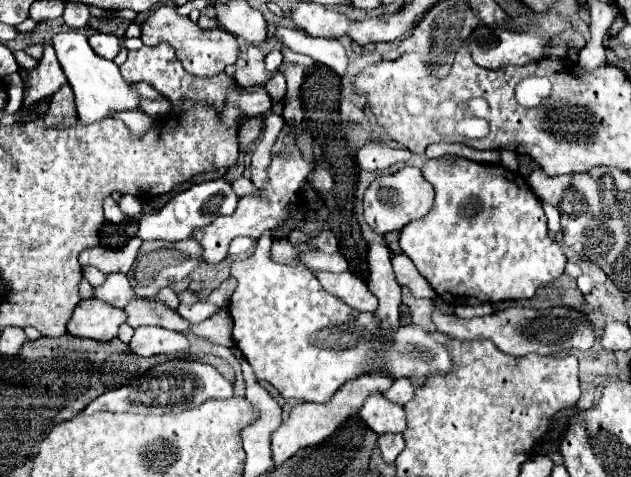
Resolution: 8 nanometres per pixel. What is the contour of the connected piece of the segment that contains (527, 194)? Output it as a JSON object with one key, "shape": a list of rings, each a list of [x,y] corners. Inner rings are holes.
{"shape":[[[456,156],[456,162],[448,162],[448,158],[428,160],[422,166],[422,174],[436,190],[434,206],[426,216],[402,228],[400,248],[442,300],[452,306],[526,300],[532,298],[540,286],[564,272],[568,258],[562,246],[550,240],[542,202],[518,172],[502,164],[480,164]]]}

